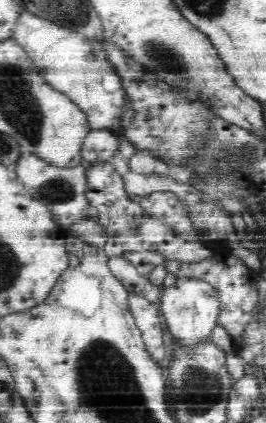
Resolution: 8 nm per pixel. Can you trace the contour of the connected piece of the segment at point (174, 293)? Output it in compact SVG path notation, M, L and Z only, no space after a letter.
M179 277L172 286L165 288L163 295L160 299L161 309L173 338L189 346L208 340L213 327L218 324L220 294L216 288L203 278Z

